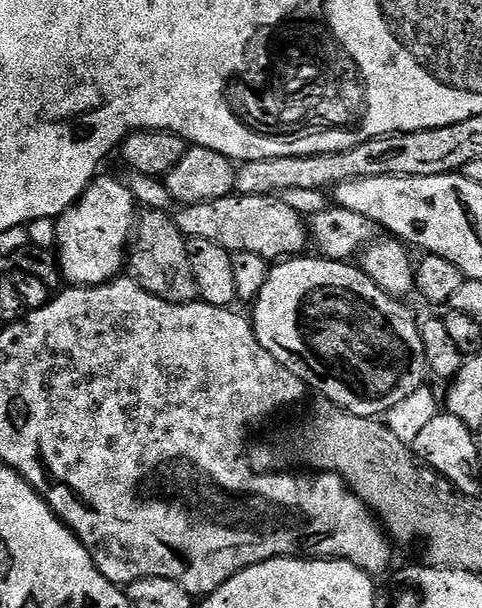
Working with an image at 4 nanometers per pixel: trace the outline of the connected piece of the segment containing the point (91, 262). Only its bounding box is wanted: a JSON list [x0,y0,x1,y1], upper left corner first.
[54,178,138,286]

